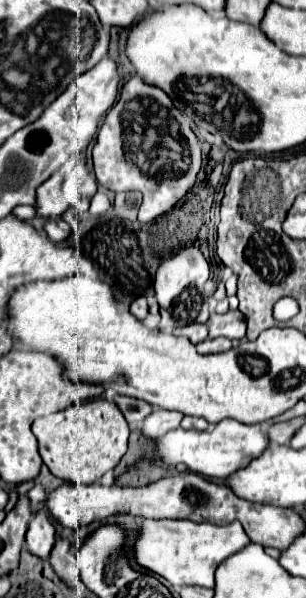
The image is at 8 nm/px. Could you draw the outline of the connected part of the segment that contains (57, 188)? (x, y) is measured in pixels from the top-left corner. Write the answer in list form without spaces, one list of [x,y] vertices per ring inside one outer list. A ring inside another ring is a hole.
[[[53,175],[43,185],[37,187],[35,211],[37,211],[39,217],[45,217],[45,219],[53,217],[53,219],[57,219],[59,215],[63,215],[67,211],[69,205],[63,199],[61,183],[63,183],[63,179],[59,175]]]

